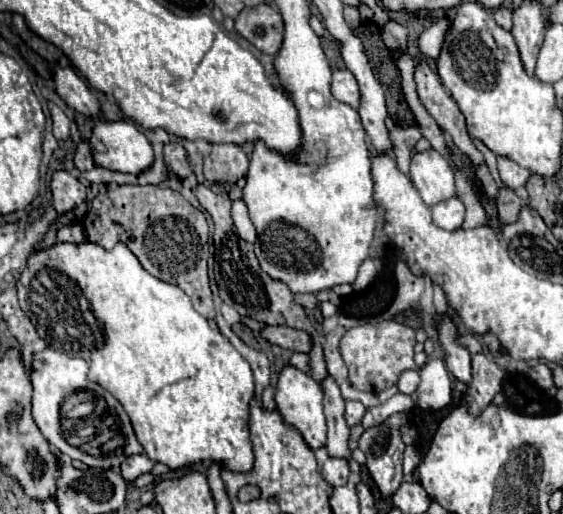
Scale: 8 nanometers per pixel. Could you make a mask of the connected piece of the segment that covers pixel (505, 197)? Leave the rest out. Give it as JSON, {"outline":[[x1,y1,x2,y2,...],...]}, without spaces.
{"outline":[[500,189,500,195,498,195,496,203,498,203,500,221,504,225,518,221,518,213,526,207,526,201,522,201,514,191,508,191,508,189]]}

